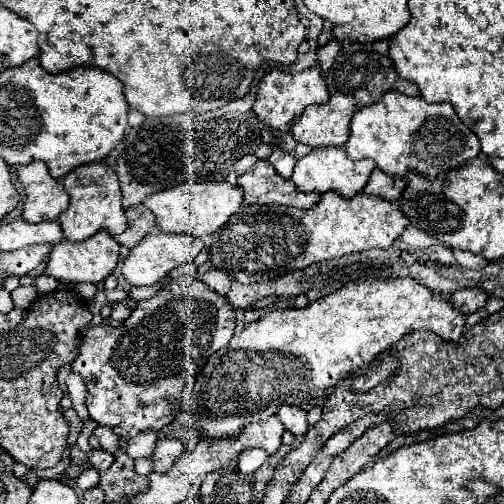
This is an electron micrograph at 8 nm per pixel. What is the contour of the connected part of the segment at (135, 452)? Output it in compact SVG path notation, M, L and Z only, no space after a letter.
M157 430L141 432L141 434L137 434L135 438L129 440L127 454L129 454L129 456L135 456L135 458L151 456L151 452L155 450L155 442L157 442Z

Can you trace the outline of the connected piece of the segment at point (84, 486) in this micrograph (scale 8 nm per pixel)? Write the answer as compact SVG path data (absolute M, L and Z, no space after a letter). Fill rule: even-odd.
M91 468L89 472L81 472L79 478L75 478L75 484L77 488L81 490L89 490L89 488L95 488L99 484L99 472L95 468Z

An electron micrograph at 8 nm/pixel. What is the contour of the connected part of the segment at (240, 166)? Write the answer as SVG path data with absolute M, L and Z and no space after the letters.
M247 154L247 156L243 156L235 166L233 166L233 170L231 170L231 174L229 174L229 182L231 184L235 184L235 180L237 180L237 176L239 174L243 174L243 172L247 172L253 164L255 164L255 160L257 160L257 156L255 154Z

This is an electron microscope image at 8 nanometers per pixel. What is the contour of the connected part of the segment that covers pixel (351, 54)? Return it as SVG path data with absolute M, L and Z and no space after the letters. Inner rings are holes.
M359 42L343 44L333 66L325 74L325 82L329 88L329 102L325 106L307 106L301 118L291 126L291 134L297 138L297 142L303 142L311 148L343 146L349 138L349 122L355 110L371 106L387 90L397 90L407 96L419 96L417 84L399 78L399 74L395 72L393 60L389 56L383 56L375 52L369 44L359 44Z

